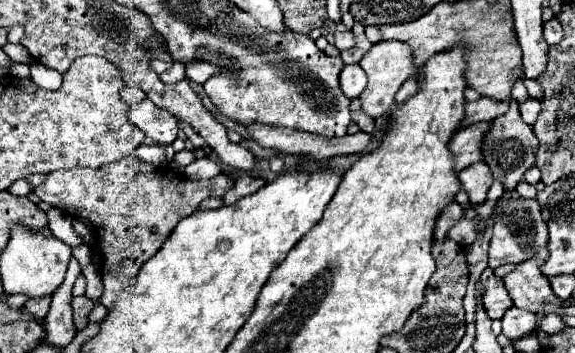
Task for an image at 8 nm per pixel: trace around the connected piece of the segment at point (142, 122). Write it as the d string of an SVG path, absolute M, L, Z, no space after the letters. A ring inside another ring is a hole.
M151 100L133 104L129 110L129 120L145 132L149 142L157 146L169 146L177 138L177 118L167 110L157 108Z

